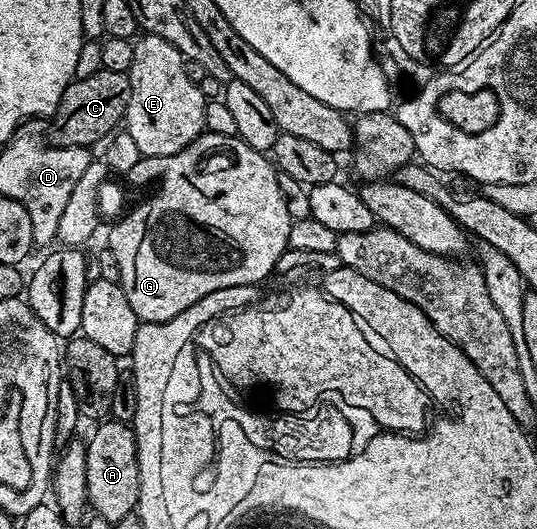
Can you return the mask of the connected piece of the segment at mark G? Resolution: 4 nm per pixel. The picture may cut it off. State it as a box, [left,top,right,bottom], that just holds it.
[107,131,294,322]

